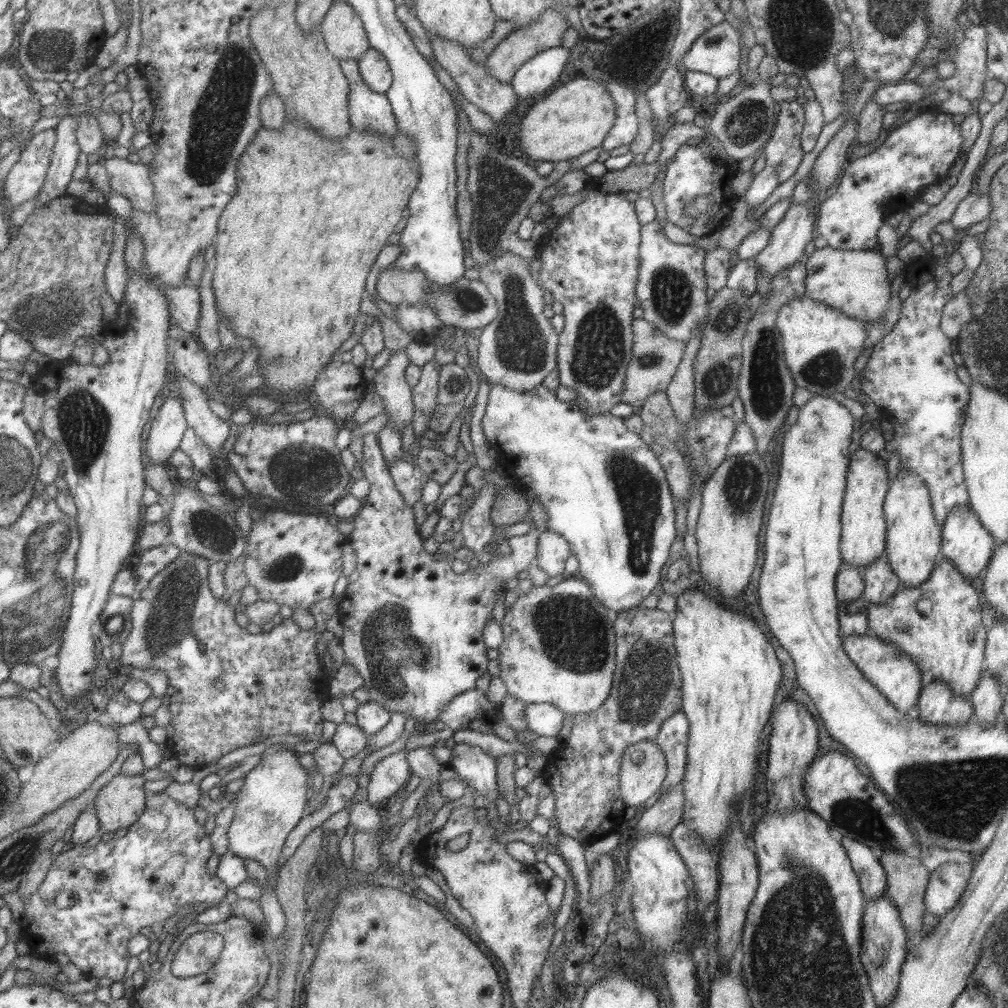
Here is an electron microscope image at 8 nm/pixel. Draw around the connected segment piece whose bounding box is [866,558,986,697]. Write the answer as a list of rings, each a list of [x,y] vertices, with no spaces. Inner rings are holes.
[[[941,558],[923,584],[900,588],[885,602],[866,607],[869,631],[897,650],[907,653],[925,679],[945,681],[953,694],[967,697],[984,668],[986,631],[981,623],[979,594],[952,565]],[[919,600],[929,600],[929,615],[917,610]]]

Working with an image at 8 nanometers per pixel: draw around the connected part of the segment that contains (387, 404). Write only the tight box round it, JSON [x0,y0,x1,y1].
[372,352,414,434]

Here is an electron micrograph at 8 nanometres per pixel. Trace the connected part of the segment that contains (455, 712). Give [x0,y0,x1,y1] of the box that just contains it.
[438,688,501,733]

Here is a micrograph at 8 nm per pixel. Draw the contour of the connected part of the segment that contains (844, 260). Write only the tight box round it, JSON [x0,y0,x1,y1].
[803,245,890,327]

